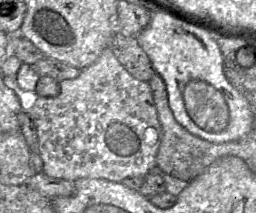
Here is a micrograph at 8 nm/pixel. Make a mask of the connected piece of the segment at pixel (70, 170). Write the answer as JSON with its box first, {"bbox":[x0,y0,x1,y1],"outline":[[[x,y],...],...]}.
{"bbox":[26,46,163,182],"outline":[[[111,46],[105,48],[93,64],[82,69],[78,77],[63,80],[59,85],[60,93],[56,97],[33,96],[26,104],[26,111],[37,130],[37,151],[43,161],[44,174],[70,181],[100,178],[121,182],[130,177],[145,177],[157,170],[156,157],[163,130],[150,83],[129,74],[115,57]]]}

